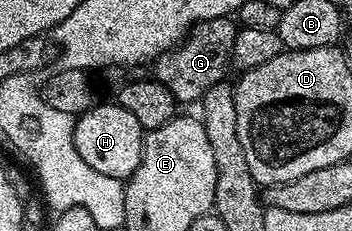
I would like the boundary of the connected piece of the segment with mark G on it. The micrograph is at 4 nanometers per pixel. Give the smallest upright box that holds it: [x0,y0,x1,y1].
[156,16,238,103]

